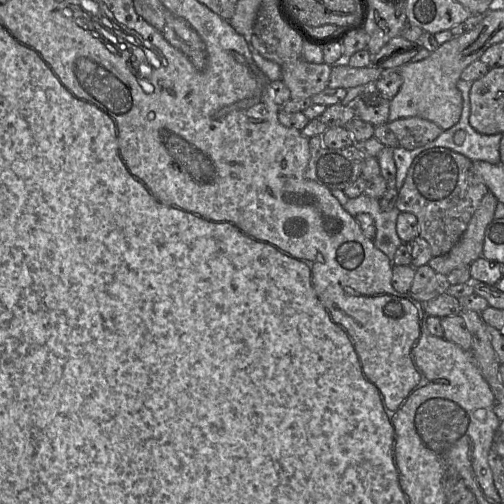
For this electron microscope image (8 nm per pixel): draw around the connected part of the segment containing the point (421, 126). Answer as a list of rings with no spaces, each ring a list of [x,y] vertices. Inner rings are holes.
[[[408,117],[388,121],[389,129],[398,139],[399,146],[413,150],[435,140],[444,130],[432,121]]]

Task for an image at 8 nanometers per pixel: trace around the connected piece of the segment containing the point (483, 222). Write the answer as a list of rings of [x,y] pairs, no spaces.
[[[488,192],[475,210],[457,244],[447,254],[432,257],[427,265],[437,273],[448,275],[454,269],[469,267],[471,263],[481,258],[485,230],[495,219],[497,204],[497,198]]]

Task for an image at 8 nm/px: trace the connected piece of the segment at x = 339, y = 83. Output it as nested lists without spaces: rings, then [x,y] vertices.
[[[334,64],[328,82],[328,88],[349,89],[356,86],[374,84],[383,74],[380,66],[354,68],[348,65]]]

